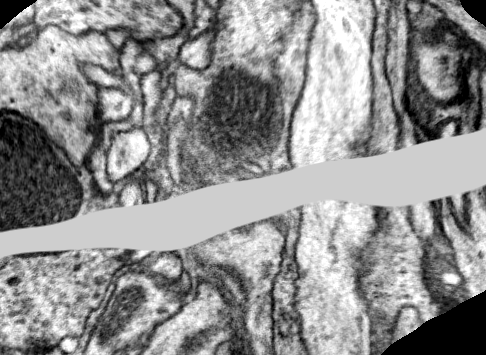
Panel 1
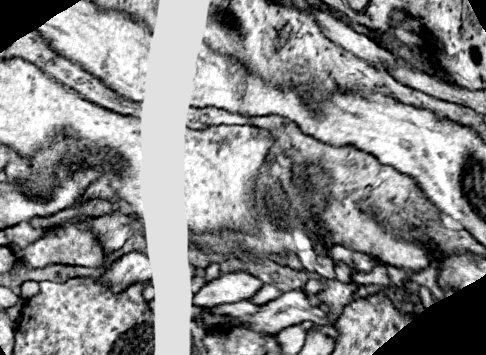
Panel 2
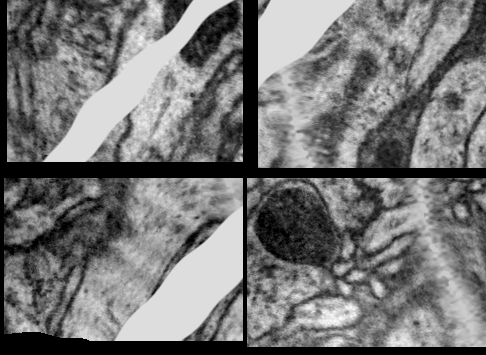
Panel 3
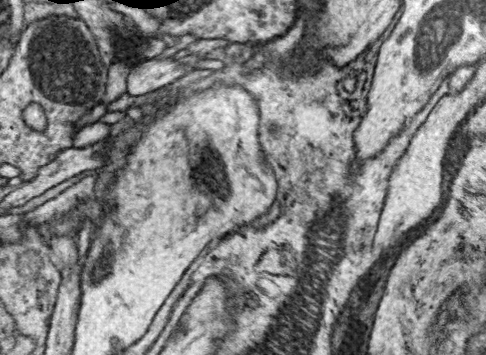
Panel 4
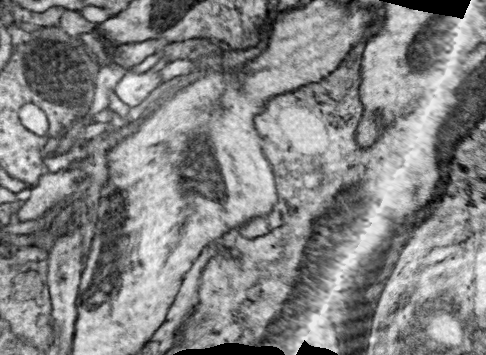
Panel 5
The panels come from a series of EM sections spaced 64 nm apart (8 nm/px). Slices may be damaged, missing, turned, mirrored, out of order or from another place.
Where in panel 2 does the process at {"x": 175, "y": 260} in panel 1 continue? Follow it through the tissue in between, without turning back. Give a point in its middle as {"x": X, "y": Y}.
{"x": 110, "y": 231}

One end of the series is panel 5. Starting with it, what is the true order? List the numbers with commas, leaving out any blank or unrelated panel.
5, 4, 3, 2, 1

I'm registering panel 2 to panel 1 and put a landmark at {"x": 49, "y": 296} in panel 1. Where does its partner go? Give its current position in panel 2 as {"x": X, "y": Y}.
{"x": 70, "y": 327}

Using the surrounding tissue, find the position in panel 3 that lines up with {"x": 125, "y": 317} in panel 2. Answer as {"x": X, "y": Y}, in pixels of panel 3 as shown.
{"x": 311, "y": 275}

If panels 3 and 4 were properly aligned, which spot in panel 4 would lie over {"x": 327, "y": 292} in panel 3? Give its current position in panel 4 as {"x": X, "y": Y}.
{"x": 91, "y": 134}

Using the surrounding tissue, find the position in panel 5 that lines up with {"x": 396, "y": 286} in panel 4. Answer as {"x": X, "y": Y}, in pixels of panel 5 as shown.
{"x": 406, "y": 273}

